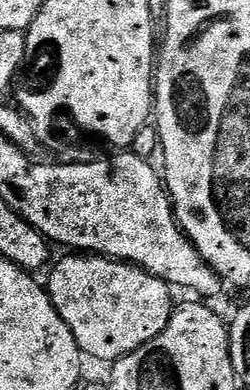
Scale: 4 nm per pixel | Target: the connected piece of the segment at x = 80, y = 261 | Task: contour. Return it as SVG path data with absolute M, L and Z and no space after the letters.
M73 252L68 256L70 258L61 258L58 262L56 259L52 263L47 289L51 304L59 316L63 316L67 328L71 328L82 354L97 356L113 364L118 358L125 358L143 344L155 340L155 336L167 328L175 309L174 291L168 282L159 280L139 266L132 266L130 262L119 262L92 252Z

